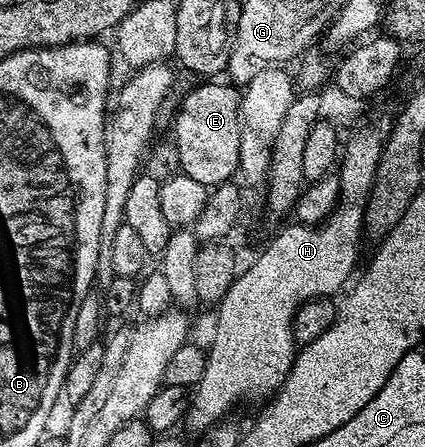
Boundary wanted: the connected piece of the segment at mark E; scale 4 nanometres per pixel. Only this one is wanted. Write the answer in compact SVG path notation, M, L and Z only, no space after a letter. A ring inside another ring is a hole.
M202 81L187 93L172 135L180 153L181 174L200 181L207 189L231 182L240 171L242 97L237 86L214 82L218 81Z

